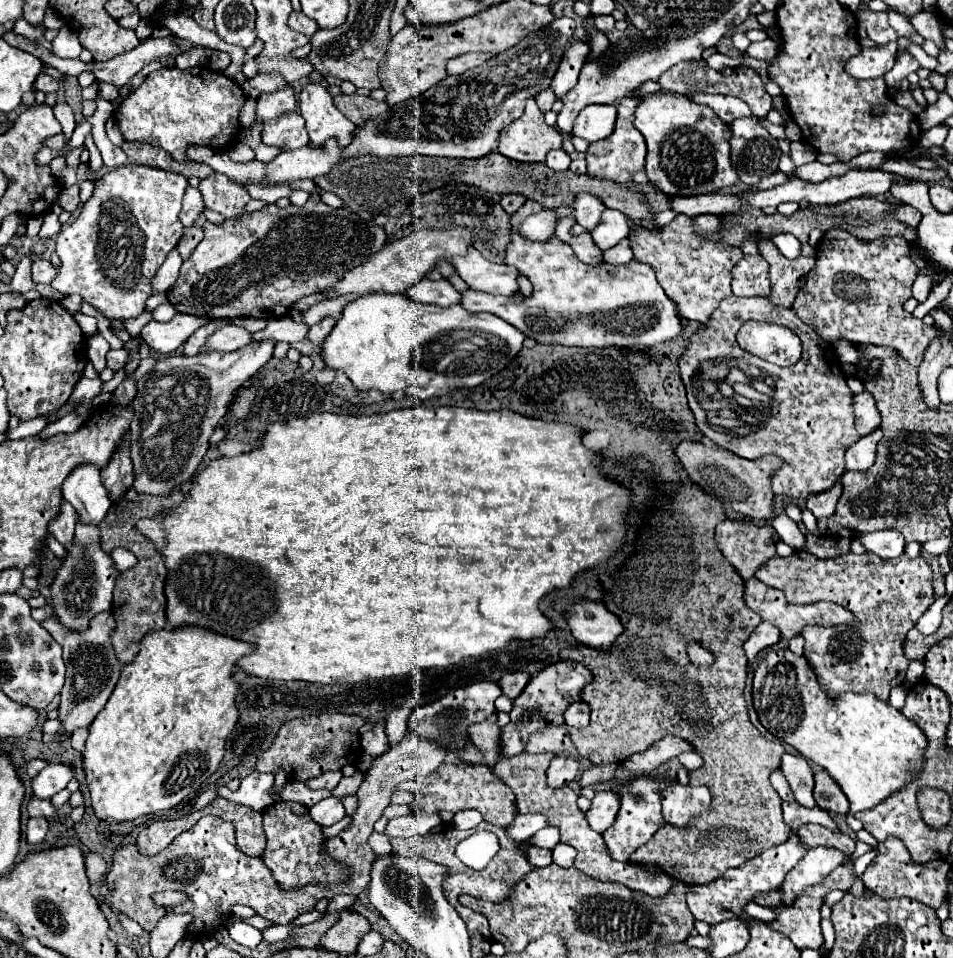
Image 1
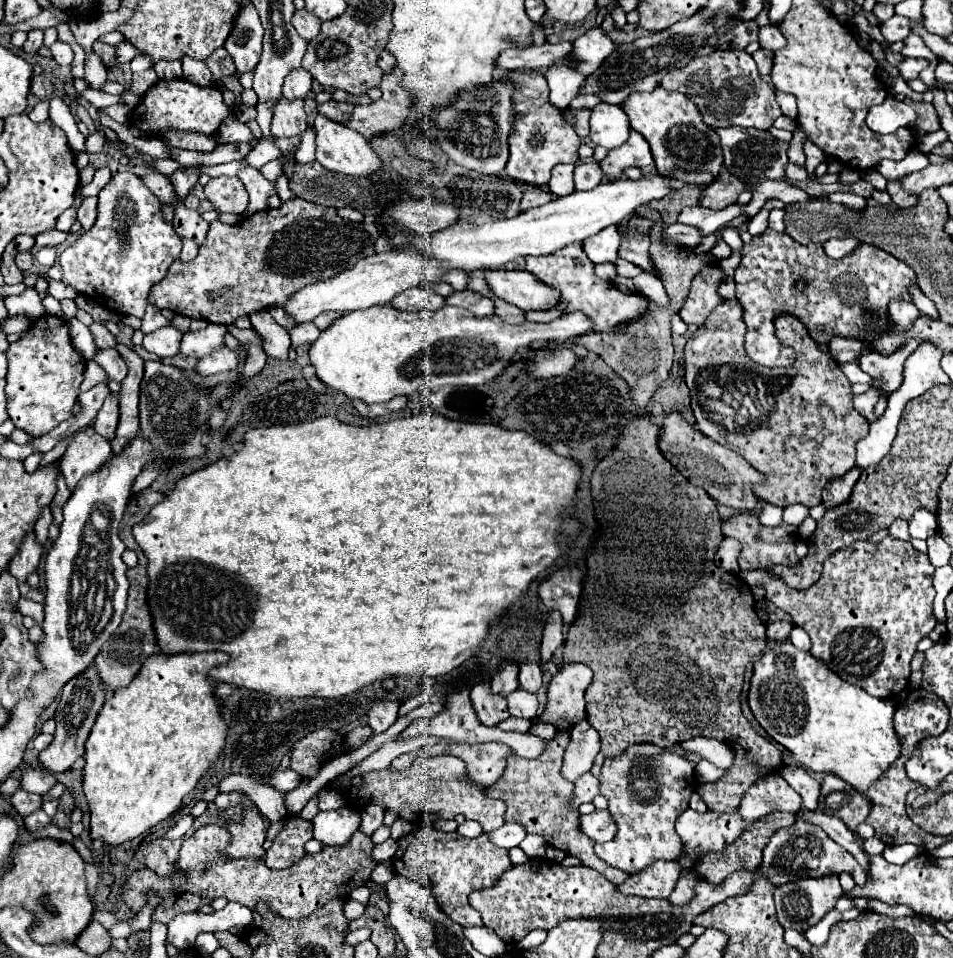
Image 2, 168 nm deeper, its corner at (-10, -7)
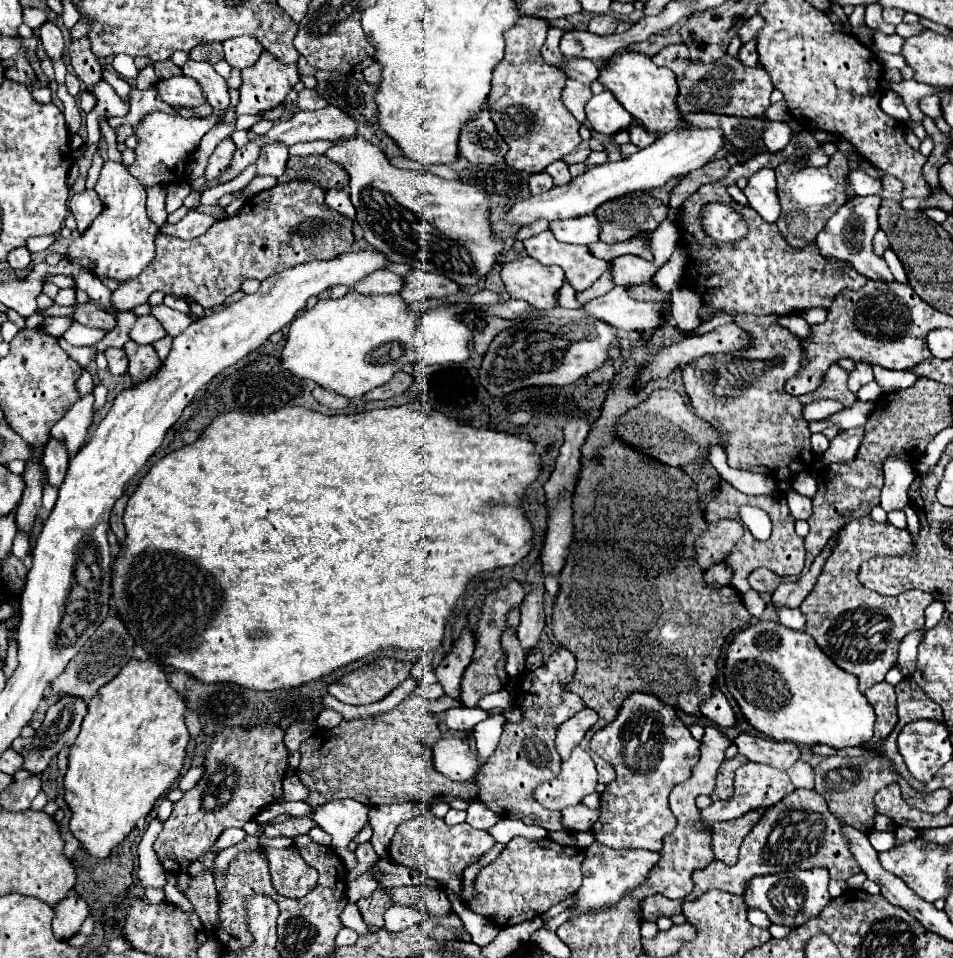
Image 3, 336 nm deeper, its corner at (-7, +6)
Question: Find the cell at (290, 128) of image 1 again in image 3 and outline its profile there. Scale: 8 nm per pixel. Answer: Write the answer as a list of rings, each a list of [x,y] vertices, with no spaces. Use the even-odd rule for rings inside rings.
[[[262,51],[260,59],[242,71],[240,103],[236,105],[236,117],[256,115],[266,109],[278,107],[286,93],[298,83],[298,67],[280,65],[272,53]]]

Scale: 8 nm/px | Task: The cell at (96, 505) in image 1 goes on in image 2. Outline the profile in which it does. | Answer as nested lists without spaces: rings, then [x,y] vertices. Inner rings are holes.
[[[91,428],[79,432],[65,450],[63,458],[59,460],[65,482],[71,488],[71,492],[75,490],[77,482],[81,482],[81,478],[85,478],[87,474],[95,474],[95,470],[99,470],[99,466],[103,466],[103,462],[107,462],[109,456],[111,456],[109,440],[105,440]]]

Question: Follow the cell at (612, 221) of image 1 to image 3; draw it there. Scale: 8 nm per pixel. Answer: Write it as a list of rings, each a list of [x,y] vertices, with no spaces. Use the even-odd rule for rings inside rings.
[[[584,215],[584,217],[574,217],[568,221],[552,221],[550,231],[562,243],[590,245],[598,241],[600,223],[594,215]]]

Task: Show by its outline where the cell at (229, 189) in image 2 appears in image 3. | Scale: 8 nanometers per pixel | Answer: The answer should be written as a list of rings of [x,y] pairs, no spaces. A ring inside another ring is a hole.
[[[226,137],[224,141],[218,143],[218,147],[210,155],[210,163],[206,167],[206,179],[216,179],[220,173],[224,173],[228,169],[234,149],[236,149],[236,145],[230,137]]]

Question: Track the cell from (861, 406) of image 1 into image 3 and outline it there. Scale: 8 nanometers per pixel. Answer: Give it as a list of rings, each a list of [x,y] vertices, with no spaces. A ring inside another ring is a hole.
[[[858,361],[854,365],[854,369],[850,371],[850,377],[848,377],[848,389],[852,393],[856,393],[862,385],[874,381],[874,375],[872,375],[872,365],[864,363],[864,361]]]

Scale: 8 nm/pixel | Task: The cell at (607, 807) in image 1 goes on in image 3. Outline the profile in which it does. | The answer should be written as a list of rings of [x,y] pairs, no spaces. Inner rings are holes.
[[[578,803],[574,807],[568,807],[568,809],[562,809],[562,825],[568,829],[568,831],[586,831],[590,829],[594,823],[598,821],[598,811],[594,809],[588,809],[586,805]]]

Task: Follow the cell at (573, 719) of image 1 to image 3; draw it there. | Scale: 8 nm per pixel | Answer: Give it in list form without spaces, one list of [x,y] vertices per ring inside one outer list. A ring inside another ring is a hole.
[[[584,709],[580,713],[576,713],[572,719],[564,721],[556,733],[556,749],[560,753],[560,757],[568,757],[570,751],[580,745],[584,733],[598,721],[598,715],[592,709]]]

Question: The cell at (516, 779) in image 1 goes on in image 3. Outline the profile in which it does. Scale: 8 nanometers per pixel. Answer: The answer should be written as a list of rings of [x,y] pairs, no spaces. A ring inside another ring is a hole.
[[[558,647],[542,667],[518,675],[514,703],[522,711],[524,719],[520,723],[504,725],[500,743],[484,763],[480,775],[480,799],[494,813],[508,819],[518,819],[526,825],[540,825],[546,831],[564,829],[560,823],[560,811],[544,809],[536,799],[532,799],[532,791],[536,785],[550,781],[560,773],[560,755],[554,747],[558,725],[584,709],[584,701],[578,695],[562,689],[562,685],[574,675],[574,669],[574,655],[568,649]]]

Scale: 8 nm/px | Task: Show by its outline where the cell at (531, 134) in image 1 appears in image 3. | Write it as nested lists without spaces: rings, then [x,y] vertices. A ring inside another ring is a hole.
[[[522,15],[520,21],[504,33],[506,55],[494,69],[492,91],[486,99],[486,109],[510,147],[506,163],[526,173],[544,171],[550,163],[574,151],[582,141],[578,135],[580,123],[562,103],[566,75],[558,67],[548,65],[540,55],[546,31],[548,23],[544,19]]]

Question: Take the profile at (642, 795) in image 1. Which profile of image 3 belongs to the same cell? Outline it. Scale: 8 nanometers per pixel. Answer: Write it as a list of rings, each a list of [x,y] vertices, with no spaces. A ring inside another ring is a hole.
[[[632,693],[632,697],[628,697],[628,701],[624,701],[624,705],[620,707],[616,719],[594,733],[590,749],[606,763],[610,763],[616,771],[616,779],[600,795],[602,807],[598,817],[600,823],[596,825],[596,841],[614,849],[632,847],[660,851],[662,837],[672,833],[672,829],[676,827],[676,817],[668,807],[668,795],[678,783],[684,783],[690,777],[692,767],[700,759],[700,741],[690,735],[688,727],[680,721],[672,705],[664,705],[658,697],[652,697],[652,693]]]

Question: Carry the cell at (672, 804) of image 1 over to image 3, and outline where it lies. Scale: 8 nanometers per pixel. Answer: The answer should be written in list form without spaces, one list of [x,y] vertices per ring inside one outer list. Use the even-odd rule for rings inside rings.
[[[748,761],[746,765],[742,765],[742,767],[736,769],[734,797],[728,799],[728,801],[714,801],[710,807],[706,807],[706,809],[700,811],[700,817],[702,817],[702,823],[706,825],[706,829],[712,829],[712,825],[718,823],[718,821],[730,821],[730,819],[742,817],[748,811],[766,809],[770,805],[776,805],[786,795],[790,795],[794,789],[796,787],[792,785],[792,781],[790,781],[790,777],[788,777],[786,771],[776,769],[776,767],[770,767],[770,765],[764,765],[764,763]]]

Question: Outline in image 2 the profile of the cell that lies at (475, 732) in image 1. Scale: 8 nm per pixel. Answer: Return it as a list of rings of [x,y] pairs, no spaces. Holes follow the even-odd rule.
[[[487,682],[477,684],[471,690],[471,702],[473,702],[473,710],[483,726],[497,726],[499,722],[509,718],[507,700],[503,696],[491,694]]]

